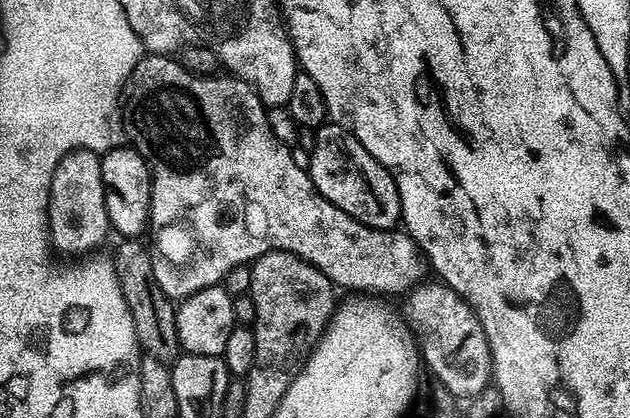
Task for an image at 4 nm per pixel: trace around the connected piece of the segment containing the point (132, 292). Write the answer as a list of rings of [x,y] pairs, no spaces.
[[[136,238],[120,241],[112,263],[118,276],[119,288],[127,308],[134,319],[137,345],[144,354],[152,355],[164,363],[171,363],[179,357],[180,349],[177,340],[175,303],[166,297],[154,276],[154,260],[149,252]]]

